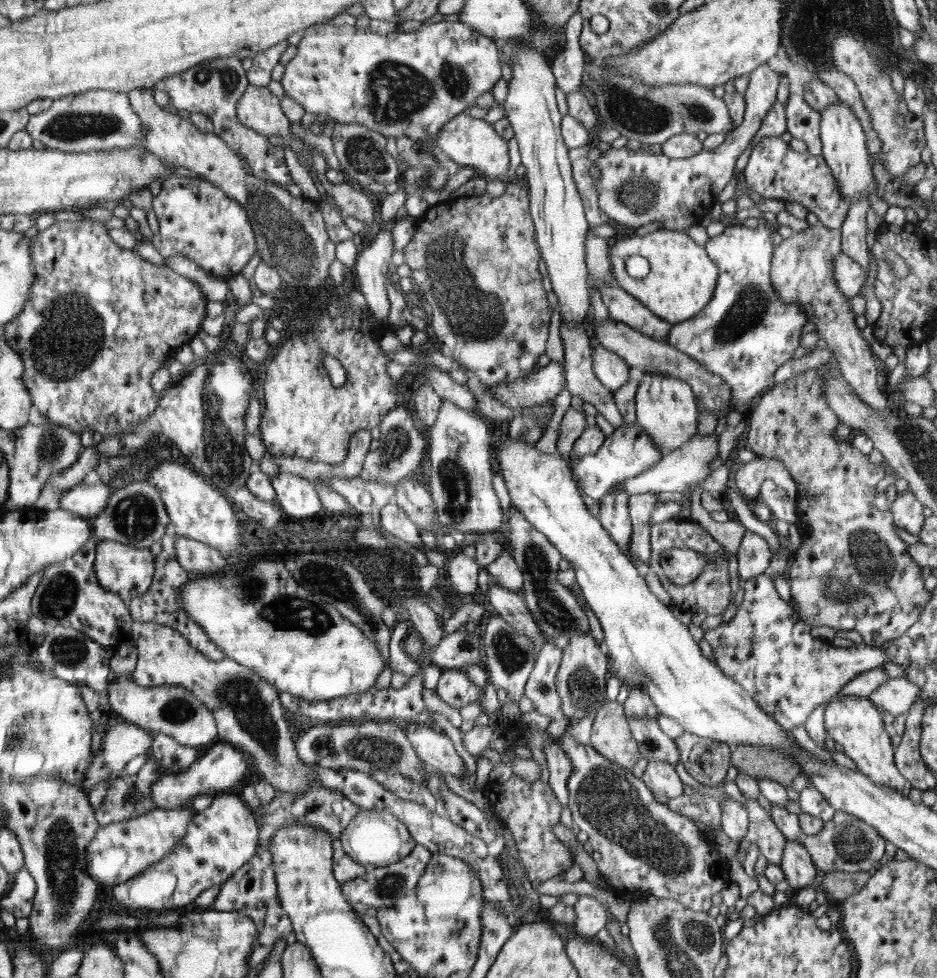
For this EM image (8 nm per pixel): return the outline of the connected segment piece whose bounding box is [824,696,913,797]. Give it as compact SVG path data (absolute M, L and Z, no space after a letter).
M842 696L832 700L826 708L824 726L834 742L842 746L844 754L856 764L857 770L873 781L880 782L908 797L913 786L898 770L895 763L895 751L892 745L890 728L881 718L881 713L867 697Z

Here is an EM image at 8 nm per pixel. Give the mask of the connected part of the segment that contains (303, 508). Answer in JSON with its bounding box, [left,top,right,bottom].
[271,473,323,521]

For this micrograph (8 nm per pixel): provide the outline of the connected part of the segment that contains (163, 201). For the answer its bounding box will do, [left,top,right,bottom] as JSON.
[151,175,256,278]

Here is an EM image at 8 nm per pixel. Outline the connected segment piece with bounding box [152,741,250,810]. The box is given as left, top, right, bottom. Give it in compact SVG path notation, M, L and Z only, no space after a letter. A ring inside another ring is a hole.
M219 741L204 748L204 754L198 760L194 760L190 768L181 773L164 773L164 776L152 785L152 799L155 800L156 809L168 810L184 807L186 802L190 802L192 796L215 795L215 791L225 791L246 778L250 760L244 758L242 750L237 750L233 745Z

